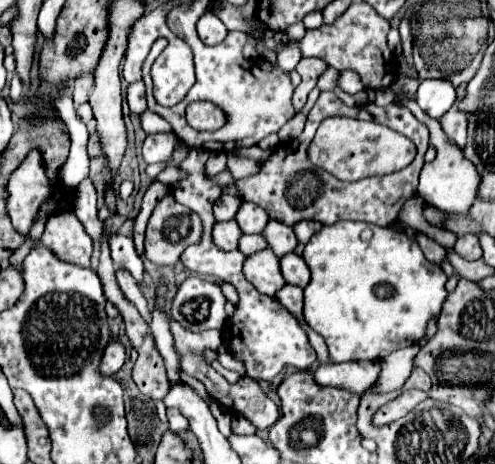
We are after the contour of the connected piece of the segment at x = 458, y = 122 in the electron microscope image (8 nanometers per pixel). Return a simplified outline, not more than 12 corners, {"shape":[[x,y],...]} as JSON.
{"shape":[[466,84],[456,90],[454,106],[440,120],[452,142],[464,148],[466,114],[460,110]]}

